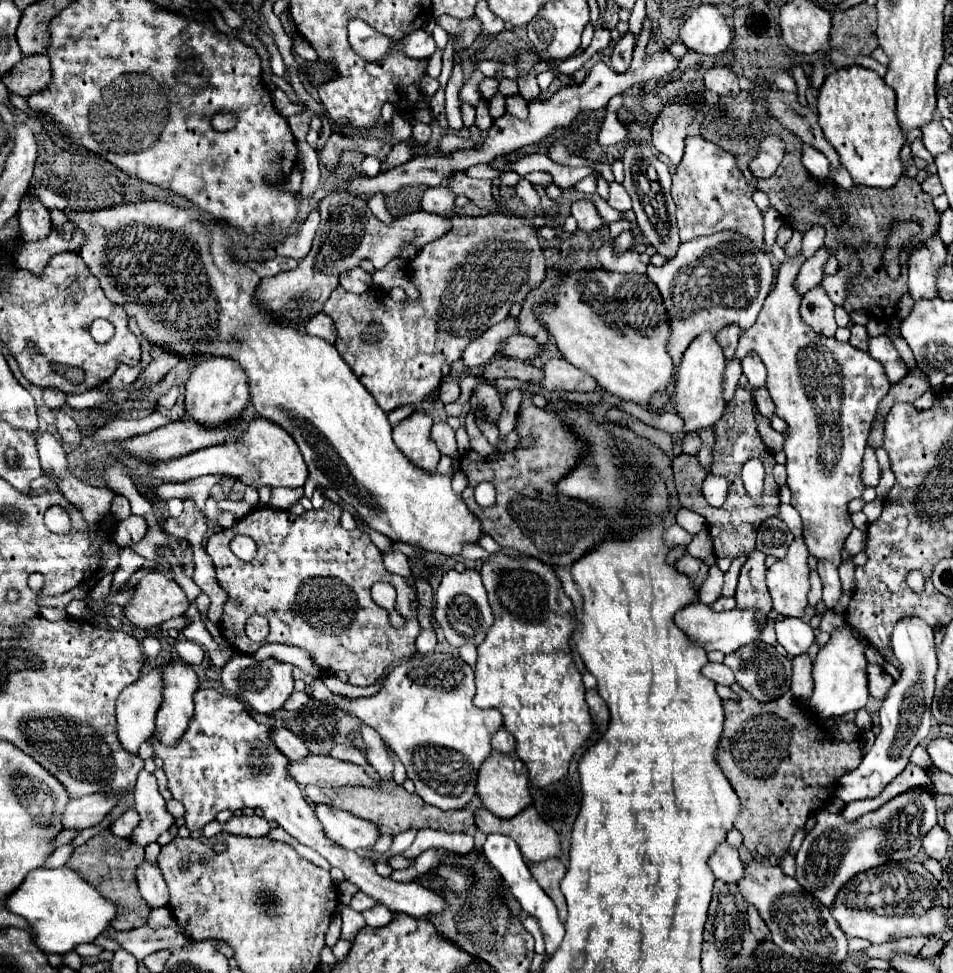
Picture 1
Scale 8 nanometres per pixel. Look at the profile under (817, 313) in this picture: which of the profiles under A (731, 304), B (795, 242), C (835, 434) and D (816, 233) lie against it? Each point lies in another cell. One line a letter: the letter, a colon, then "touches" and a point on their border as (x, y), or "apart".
A: apart
B: apart
C: touches (807, 323)
D: apart

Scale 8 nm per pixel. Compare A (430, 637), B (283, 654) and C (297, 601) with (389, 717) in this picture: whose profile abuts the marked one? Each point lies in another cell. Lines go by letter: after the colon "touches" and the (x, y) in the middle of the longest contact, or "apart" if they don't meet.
A: touches (426, 653)
B: touches (305, 671)
C: touches (397, 663)

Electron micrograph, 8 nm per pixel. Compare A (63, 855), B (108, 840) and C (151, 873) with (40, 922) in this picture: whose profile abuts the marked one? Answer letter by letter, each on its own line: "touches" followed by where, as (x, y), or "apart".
A: touches (54, 867)
B: touches (95, 890)
C: apart

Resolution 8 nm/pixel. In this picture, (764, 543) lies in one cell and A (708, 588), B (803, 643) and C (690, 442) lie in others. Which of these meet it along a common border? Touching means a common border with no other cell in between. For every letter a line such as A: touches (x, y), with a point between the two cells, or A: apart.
A: apart
B: apart
C: apart

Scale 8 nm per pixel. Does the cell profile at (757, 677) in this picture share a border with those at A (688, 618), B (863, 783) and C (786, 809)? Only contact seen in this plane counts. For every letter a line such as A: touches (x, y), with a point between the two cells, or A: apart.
A: touches (743, 645)
B: apart
C: touches (758, 699)

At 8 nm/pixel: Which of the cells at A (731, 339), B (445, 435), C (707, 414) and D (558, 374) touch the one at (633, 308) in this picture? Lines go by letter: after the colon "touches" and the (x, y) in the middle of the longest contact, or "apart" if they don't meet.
A: apart
B: apart
C: touches (674, 378)
D: touches (582, 370)

